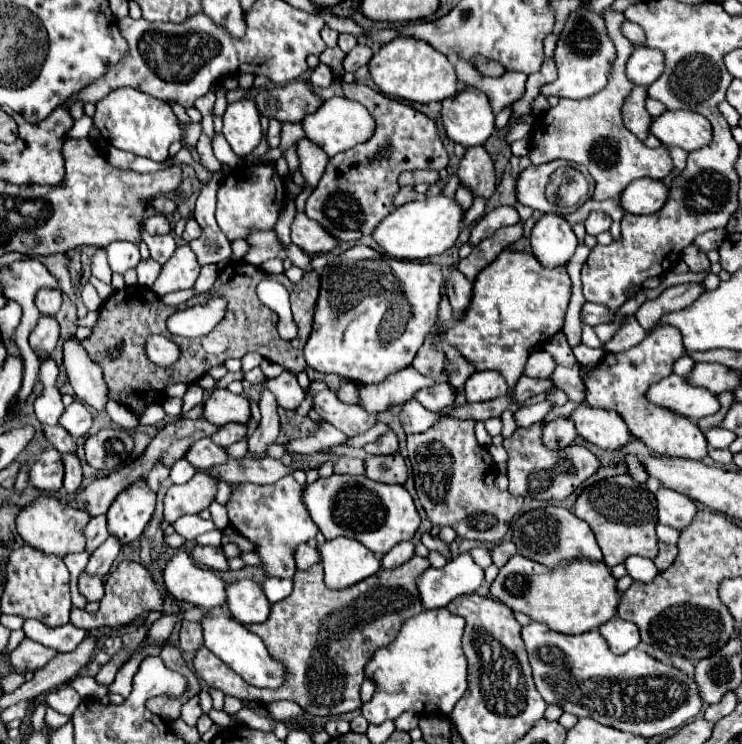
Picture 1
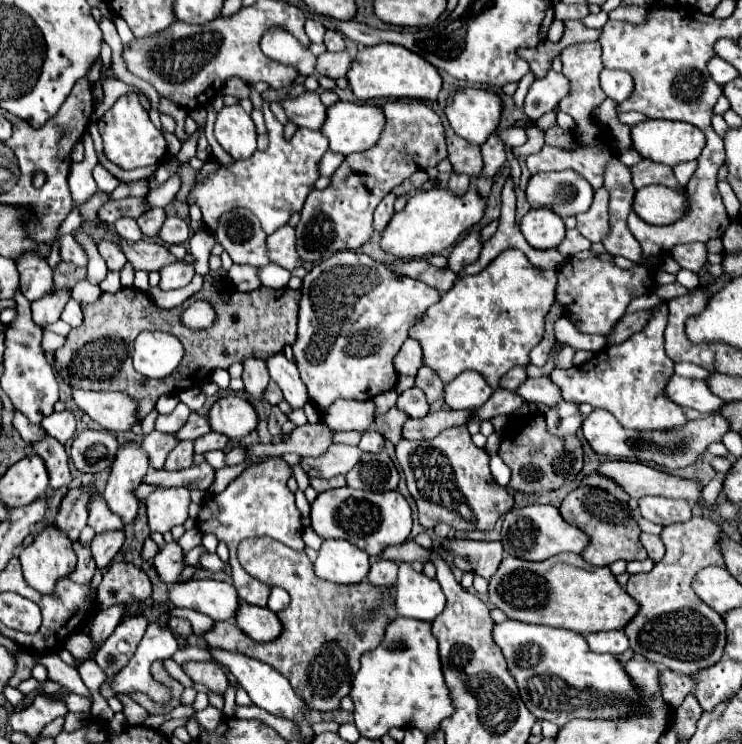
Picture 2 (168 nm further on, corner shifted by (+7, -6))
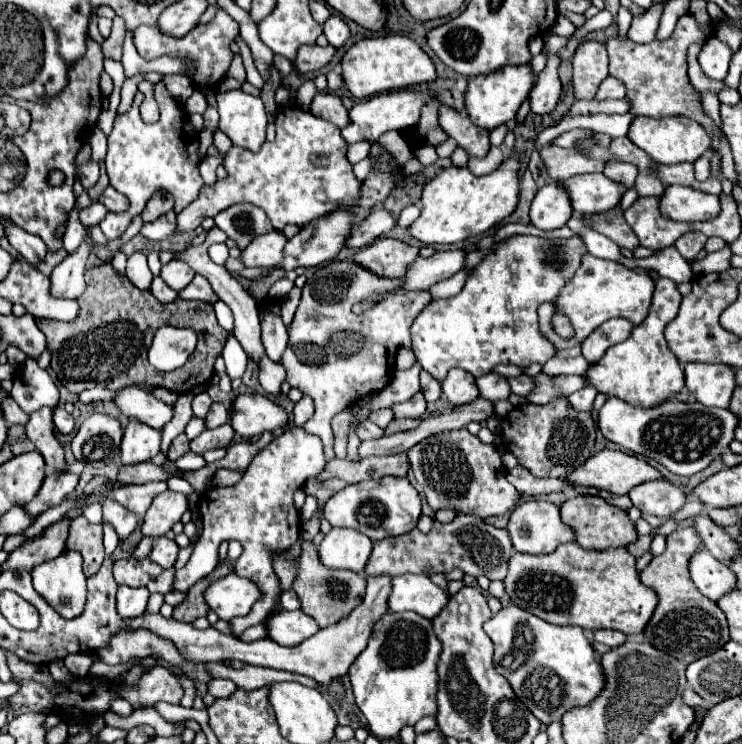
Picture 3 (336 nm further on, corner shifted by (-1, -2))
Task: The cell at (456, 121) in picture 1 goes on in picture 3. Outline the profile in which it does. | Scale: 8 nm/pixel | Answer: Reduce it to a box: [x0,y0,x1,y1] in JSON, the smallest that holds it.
[464,65,534,131]

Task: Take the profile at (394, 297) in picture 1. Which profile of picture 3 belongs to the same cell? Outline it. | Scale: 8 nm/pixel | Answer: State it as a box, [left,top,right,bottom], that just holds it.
[282,259,434,461]

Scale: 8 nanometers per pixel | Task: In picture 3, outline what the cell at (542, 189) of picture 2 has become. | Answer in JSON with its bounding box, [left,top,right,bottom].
[560,173,624,213]

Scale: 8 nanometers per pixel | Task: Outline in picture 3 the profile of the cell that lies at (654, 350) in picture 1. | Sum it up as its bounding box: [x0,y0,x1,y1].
[586,277,684,409]

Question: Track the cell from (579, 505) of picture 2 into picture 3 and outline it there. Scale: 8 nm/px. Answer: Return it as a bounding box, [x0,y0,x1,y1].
[560,495,638,549]

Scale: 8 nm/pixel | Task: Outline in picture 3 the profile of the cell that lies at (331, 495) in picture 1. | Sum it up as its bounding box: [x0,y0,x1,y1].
[324,477,420,541]

